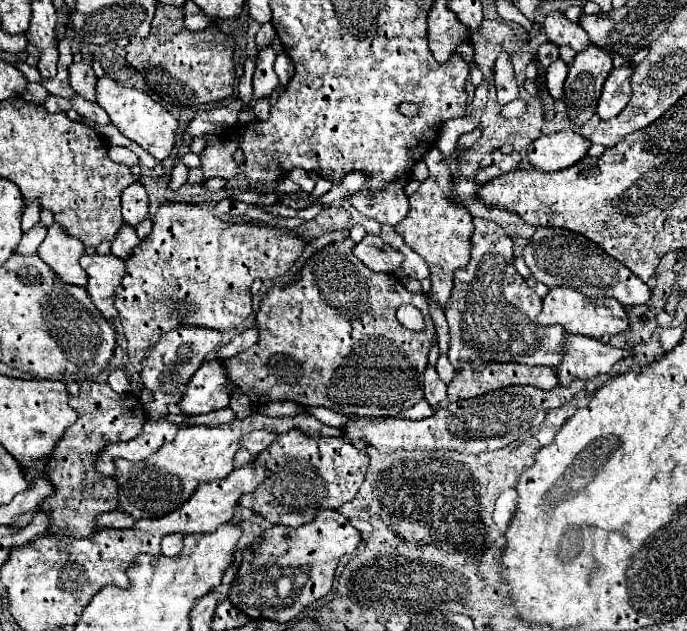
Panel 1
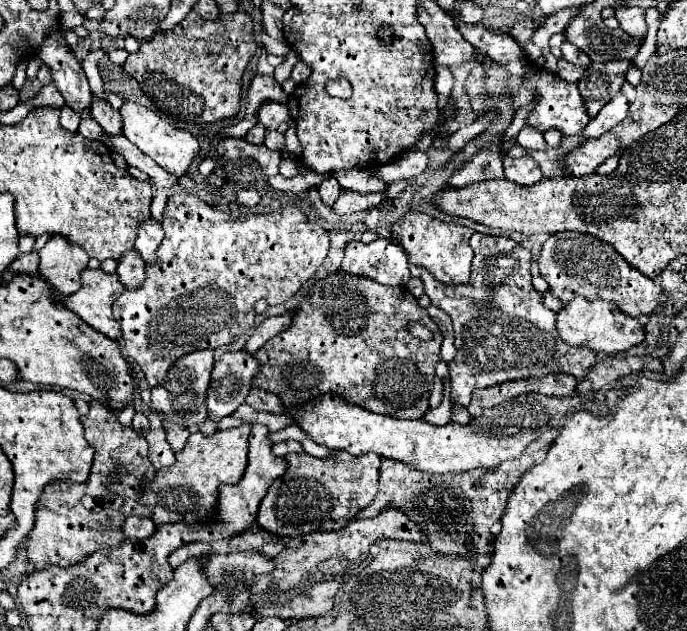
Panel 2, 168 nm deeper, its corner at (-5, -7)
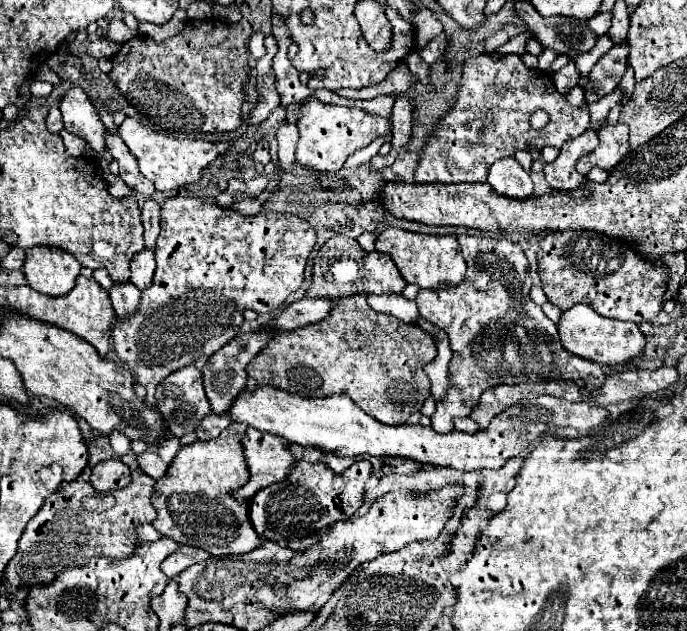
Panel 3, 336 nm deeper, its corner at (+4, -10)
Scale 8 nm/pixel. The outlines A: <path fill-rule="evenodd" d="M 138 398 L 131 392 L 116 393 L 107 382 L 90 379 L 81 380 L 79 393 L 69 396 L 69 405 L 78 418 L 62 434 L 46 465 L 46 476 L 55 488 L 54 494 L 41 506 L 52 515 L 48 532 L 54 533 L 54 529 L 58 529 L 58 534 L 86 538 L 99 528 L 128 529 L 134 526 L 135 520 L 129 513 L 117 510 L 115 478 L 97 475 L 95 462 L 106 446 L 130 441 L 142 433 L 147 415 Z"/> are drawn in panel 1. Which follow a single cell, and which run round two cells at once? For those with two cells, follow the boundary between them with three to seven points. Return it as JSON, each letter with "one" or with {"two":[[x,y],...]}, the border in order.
{"A":{"two":[[116,510],[101,512],[94,519],[98,528]]}}

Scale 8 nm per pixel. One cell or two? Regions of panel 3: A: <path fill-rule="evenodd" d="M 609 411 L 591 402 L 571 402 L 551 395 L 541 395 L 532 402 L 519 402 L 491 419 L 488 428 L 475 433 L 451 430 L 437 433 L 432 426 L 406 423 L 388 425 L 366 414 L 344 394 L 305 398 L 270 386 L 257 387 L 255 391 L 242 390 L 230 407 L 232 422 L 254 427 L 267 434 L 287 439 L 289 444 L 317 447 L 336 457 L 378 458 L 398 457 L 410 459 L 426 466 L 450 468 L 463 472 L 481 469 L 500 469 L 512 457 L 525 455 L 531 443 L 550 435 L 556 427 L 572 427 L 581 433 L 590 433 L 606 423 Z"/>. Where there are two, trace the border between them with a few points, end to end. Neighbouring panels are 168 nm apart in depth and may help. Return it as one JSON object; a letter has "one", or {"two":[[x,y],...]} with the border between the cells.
{"A":"one"}

